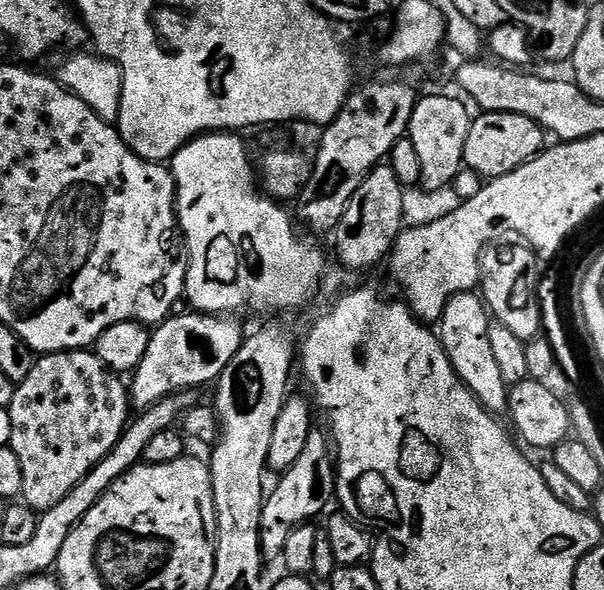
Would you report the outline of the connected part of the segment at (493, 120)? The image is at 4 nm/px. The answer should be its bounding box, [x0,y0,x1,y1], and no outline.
[463,112,546,181]

